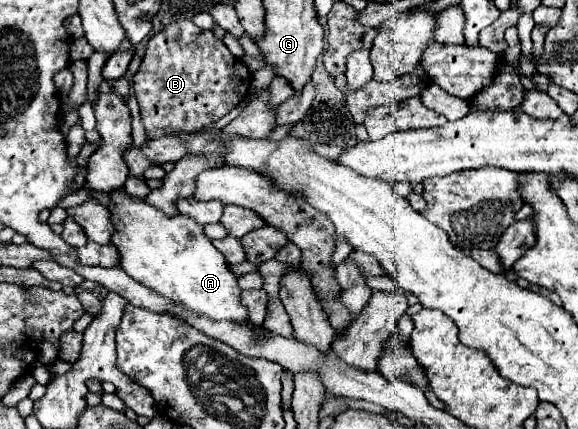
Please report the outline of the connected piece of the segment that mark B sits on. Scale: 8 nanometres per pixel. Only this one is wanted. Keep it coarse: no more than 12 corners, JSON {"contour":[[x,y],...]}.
{"contour":[[191,20],[133,76],[146,140],[195,132],[247,98],[251,72]]}

